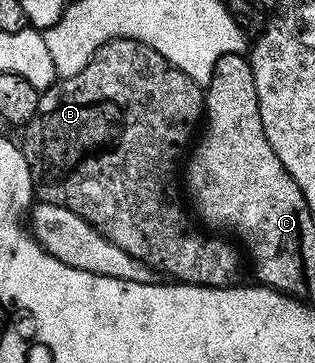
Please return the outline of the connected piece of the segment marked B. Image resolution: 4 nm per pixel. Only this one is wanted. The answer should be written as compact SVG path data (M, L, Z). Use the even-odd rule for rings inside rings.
M116 37L113 41L108 41L102 47L98 47L98 51L89 64L82 71L78 71L78 75L63 78L59 83L51 85L49 89L43 90L40 94L38 111L34 115L34 119L30 119L23 130L23 133L25 133L24 141L22 140L24 158L30 167L30 175L32 176L33 194L40 201L61 205L70 211L74 211L74 215L82 215L82 219L86 219L86 223L95 227L103 237L110 239L110 243L114 243L114 247L122 247L122 251L126 251L135 261L141 261L157 274L169 273L172 276L169 278L189 285L231 286L237 280L235 277L240 273L240 257L236 254L237 246L223 236L209 235L207 232L204 232L205 234L199 233L192 226L193 218L190 216L186 205L186 210L184 210L184 205L180 202L180 193L182 197L182 162L185 160L186 154L189 152L190 146L202 125L204 94L205 90L197 81L190 79L189 75L184 74L178 67L171 65L158 51L152 50L151 47L144 45L141 41L136 41L132 37Z

